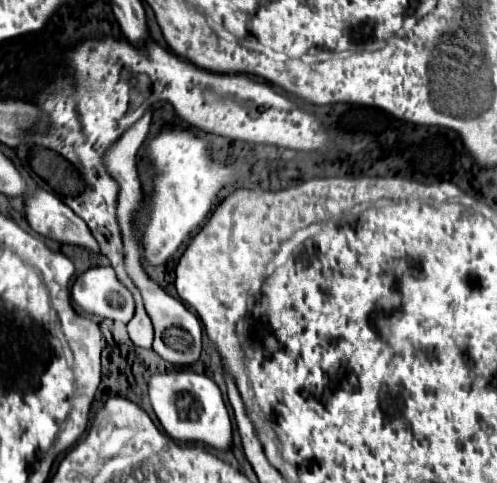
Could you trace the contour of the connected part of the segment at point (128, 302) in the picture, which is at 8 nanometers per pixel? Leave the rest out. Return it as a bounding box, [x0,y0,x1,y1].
[71,267,135,323]

